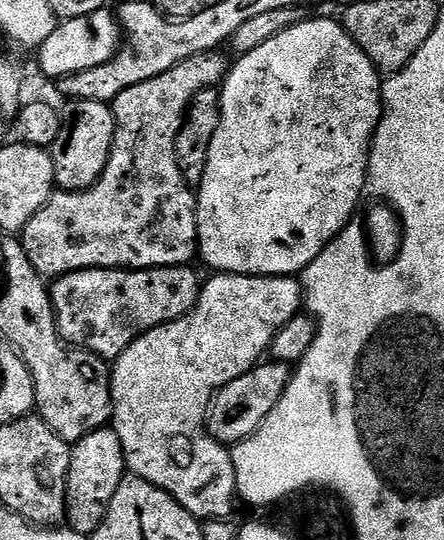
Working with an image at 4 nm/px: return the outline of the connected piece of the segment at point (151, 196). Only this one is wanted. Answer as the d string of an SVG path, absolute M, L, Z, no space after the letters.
M213 51L211 53L199 53L174 67L170 71L162 71L162 75L154 75L154 79L146 79L146 83L134 83L134 87L126 87L122 95L118 95L110 102L112 114L116 120L114 131L114 143L110 151L110 159L106 163L106 169L89 189L83 189L77 193L65 193L63 191L53 192L52 198L26 223L26 227L19 234L18 240L23 245L30 263L34 266L41 277L55 279L64 277L68 273L76 273L79 269L157 269L158 267L174 267L175 265L188 265L191 257L195 258L198 253L198 242L196 240L196 193L185 181L182 171L176 162L176 136L184 122L184 112L194 95L203 89L214 89L224 84L230 68L230 61L223 57L223 52Z

